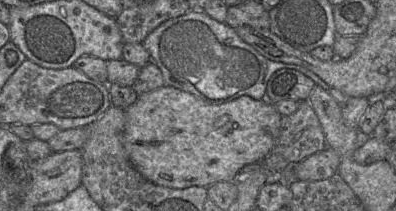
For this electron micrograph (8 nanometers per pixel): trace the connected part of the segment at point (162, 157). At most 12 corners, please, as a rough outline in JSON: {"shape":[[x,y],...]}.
{"shape":[[172,86],[125,110],[135,170],[163,187],[234,181],[276,150],[268,100]]}

